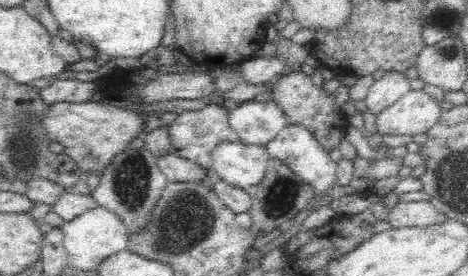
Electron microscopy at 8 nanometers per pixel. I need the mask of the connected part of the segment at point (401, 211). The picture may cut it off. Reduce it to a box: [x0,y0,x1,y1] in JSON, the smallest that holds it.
[387,202,437,228]

